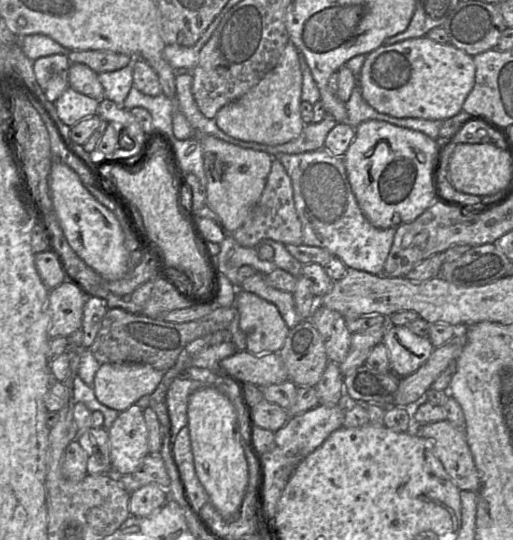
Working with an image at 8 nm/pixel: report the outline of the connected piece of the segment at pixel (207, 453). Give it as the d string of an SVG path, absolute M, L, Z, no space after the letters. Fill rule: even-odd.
M206 387L190 396L187 417L196 474L210 503L226 521L233 522L238 518L246 495L250 462L242 444L237 410L225 394Z

